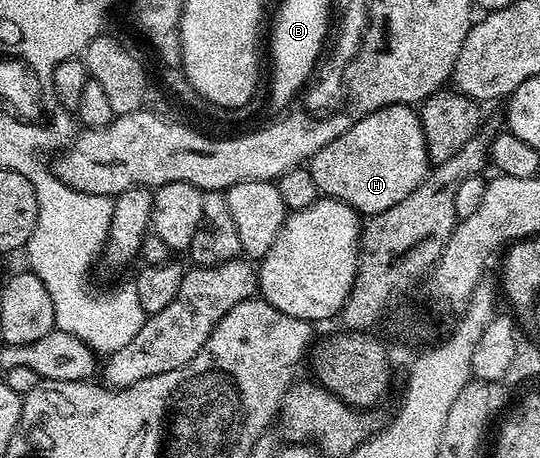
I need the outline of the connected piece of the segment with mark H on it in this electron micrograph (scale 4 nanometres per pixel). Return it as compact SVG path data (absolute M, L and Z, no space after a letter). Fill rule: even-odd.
M404 104L385 106L364 116L308 159L319 195L338 198L362 216L373 216L400 204L426 178L431 166L419 111Z

